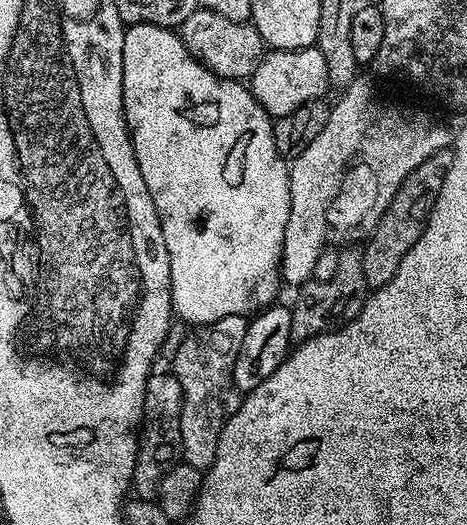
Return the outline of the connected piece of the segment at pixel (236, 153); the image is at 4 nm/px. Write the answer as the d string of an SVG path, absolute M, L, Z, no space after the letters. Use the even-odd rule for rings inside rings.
M157 25L154 27L126 28L125 38L123 39L123 107L125 108L125 126L129 129L129 138L133 140L135 159L139 163L139 175L143 175L143 183L147 183L147 191L155 203L155 211L159 215L159 223L163 227L163 243L167 243L167 255L171 263L171 299L173 300L174 314L176 314L180 320L182 317L183 320L190 321L190 326L200 327L215 323L227 315L239 315L240 317L248 318L250 315L260 313L263 309L270 308L270 306L278 300L277 288L282 288L283 285L283 278L281 275L281 248L283 247L285 232L287 231L287 219L291 211L291 187L289 186L289 165L287 164L286 158L282 157L280 151L275 147L273 121L270 118L269 112L254 99L248 84L242 83L241 81L232 81L230 77L215 75L202 61L195 60L191 55L191 51L187 51L187 47L183 43L180 32L174 31L173 29L164 29Z

